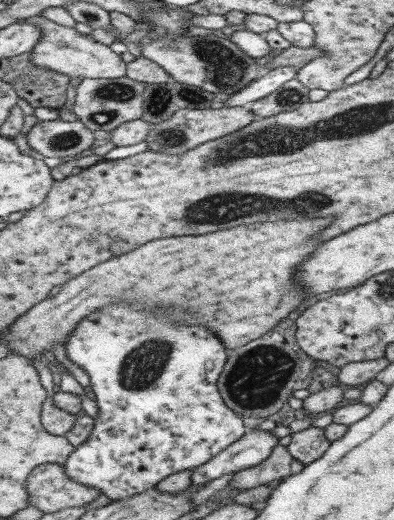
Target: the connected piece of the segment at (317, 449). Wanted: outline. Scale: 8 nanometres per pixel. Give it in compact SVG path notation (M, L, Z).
M309 427L291 435L292 440L286 449L294 459L304 463L304 466L319 459L330 446L330 440L324 435L324 429Z

